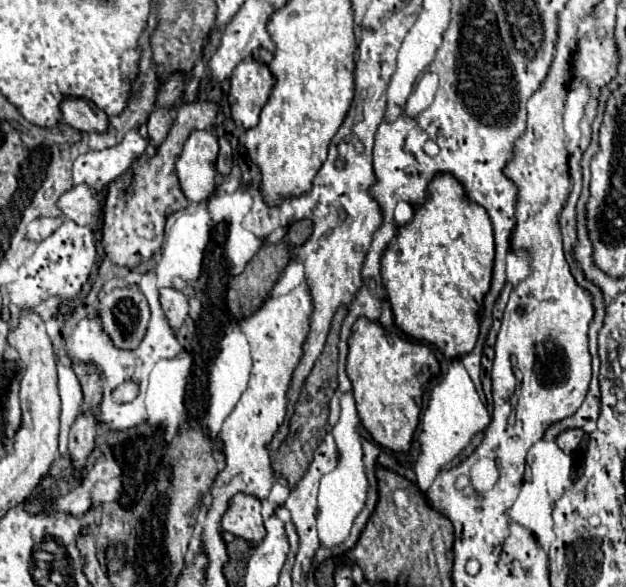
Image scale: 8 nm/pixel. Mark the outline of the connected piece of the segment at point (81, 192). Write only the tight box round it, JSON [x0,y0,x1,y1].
[58,183,100,225]

